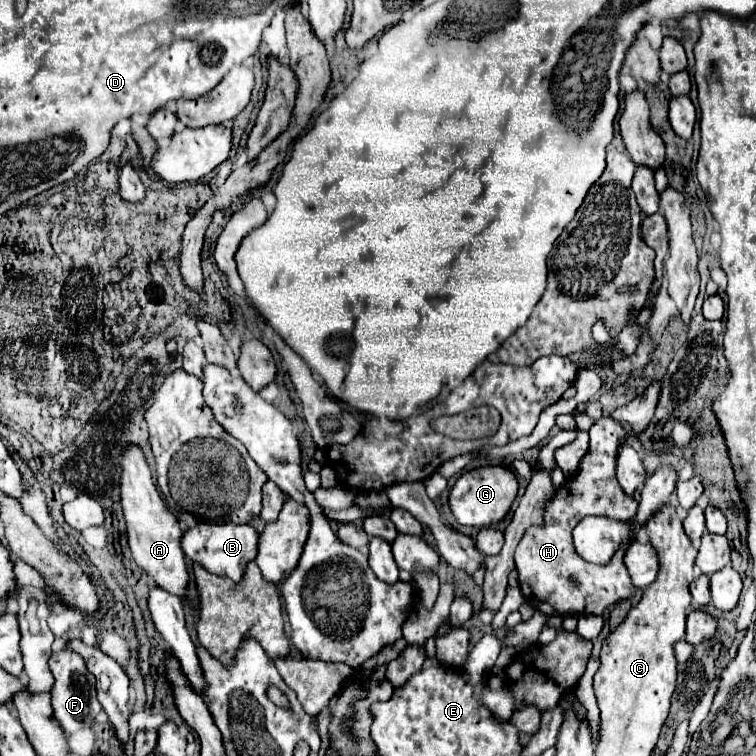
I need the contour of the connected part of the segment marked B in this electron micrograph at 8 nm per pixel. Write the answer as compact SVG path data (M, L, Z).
M200 522L196 526L190 526L184 530L180 538L184 554L192 560L202 564L208 572L218 576L228 576L230 580L238 582L244 574L244 568L250 560L256 556L256 544L258 544L258 532L252 526L236 526L236 524L208 524Z

